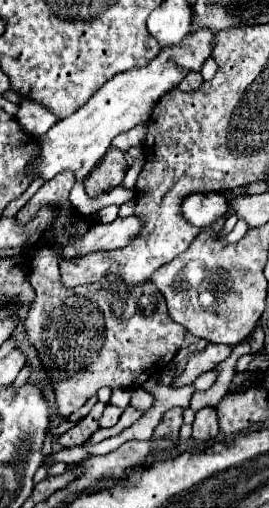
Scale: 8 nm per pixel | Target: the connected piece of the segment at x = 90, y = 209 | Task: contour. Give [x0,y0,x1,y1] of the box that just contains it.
[26,29,214,217]

